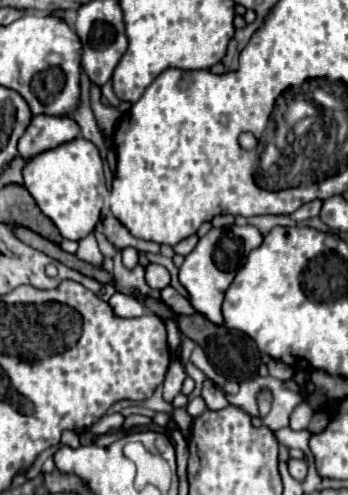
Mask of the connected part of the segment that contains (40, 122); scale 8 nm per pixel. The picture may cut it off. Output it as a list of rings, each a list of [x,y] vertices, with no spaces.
[[[35,116],[19,140],[19,154],[23,160],[31,160],[41,152],[53,150],[79,136],[79,126],[73,118]]]

